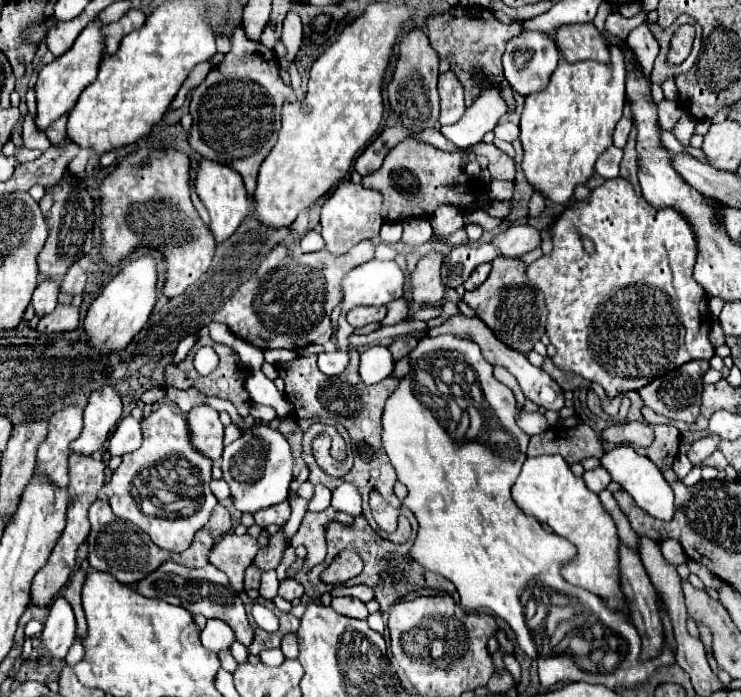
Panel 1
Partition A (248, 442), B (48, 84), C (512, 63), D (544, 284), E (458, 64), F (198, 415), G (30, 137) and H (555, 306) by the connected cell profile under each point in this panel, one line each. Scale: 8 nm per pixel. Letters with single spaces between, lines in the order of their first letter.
A
B
C
D H
E
F
G

